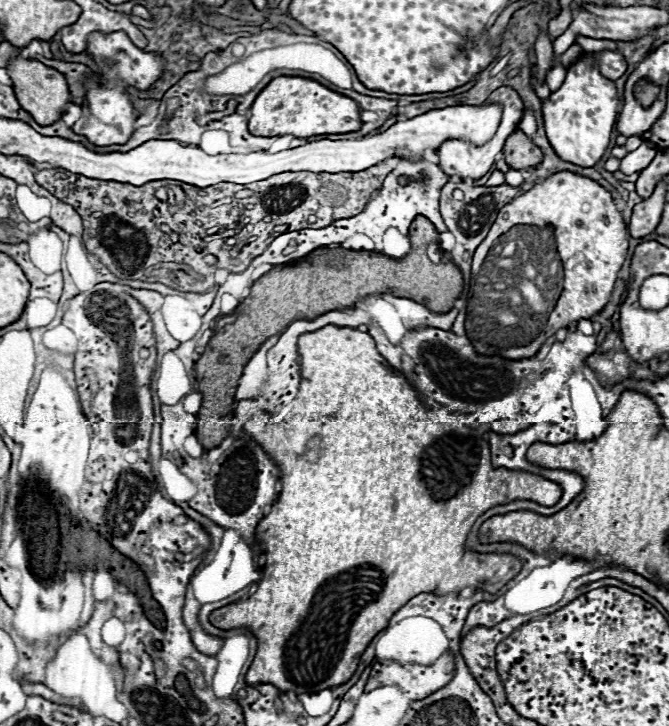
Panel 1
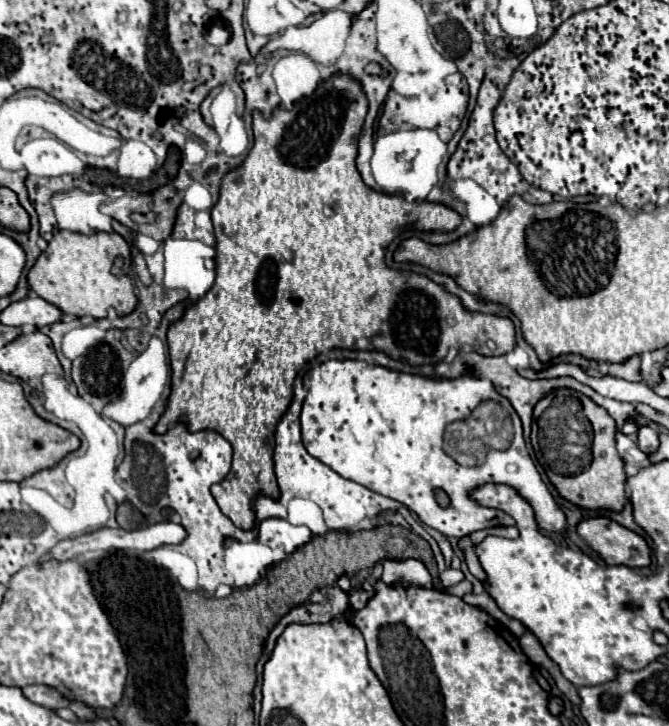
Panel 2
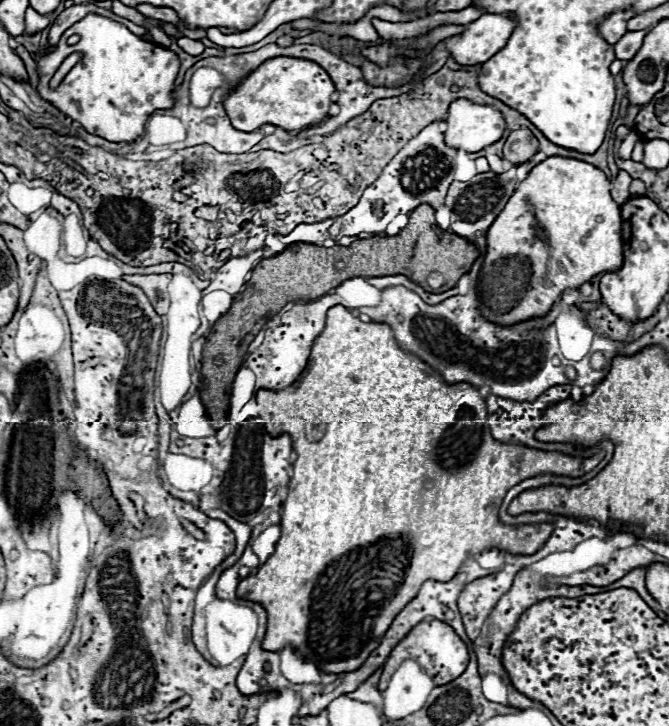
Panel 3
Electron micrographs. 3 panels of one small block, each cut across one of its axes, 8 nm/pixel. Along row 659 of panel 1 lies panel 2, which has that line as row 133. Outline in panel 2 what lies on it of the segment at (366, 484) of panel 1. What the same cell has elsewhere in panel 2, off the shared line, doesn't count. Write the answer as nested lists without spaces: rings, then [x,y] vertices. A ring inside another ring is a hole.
[[[330,76],[324,80],[312,96],[300,100],[292,110],[286,110],[282,106],[274,108],[270,118],[262,116],[262,112],[254,112],[254,146],[244,158],[244,162],[238,168],[232,168],[220,184],[220,200],[212,208],[212,222],[216,232],[216,280],[212,288],[194,304],[190,304],[180,320],[174,320],[168,328],[168,346],[170,346],[170,364],[172,364],[172,396],[168,402],[166,412],[162,414],[160,422],[156,424],[156,432],[166,432],[170,424],[186,422],[190,430],[216,430],[220,432],[234,448],[234,460],[232,460],[232,474],[228,474],[220,484],[212,486],[212,496],[216,498],[216,504],[220,510],[242,530],[248,530],[254,526],[254,512],[252,512],[252,500],[258,492],[264,492],[270,498],[278,498],[278,484],[274,476],[274,432],[278,420],[284,416],[284,412],[290,406],[292,400],[292,382],[296,378],[298,368],[302,368],[308,360],[312,360],[316,354],[328,350],[328,348],[350,348],[350,350],[384,350],[388,356],[402,360],[410,366],[422,366],[422,364],[436,364],[446,358],[450,346],[462,346],[470,344],[474,350],[482,354],[506,354],[514,348],[514,324],[508,316],[494,316],[494,314],[482,314],[482,312],[470,312],[464,308],[458,296],[450,294],[444,286],[432,282],[424,274],[416,272],[398,272],[384,264],[384,250],[392,240],[392,234],[398,226],[406,222],[414,222],[420,230],[454,230],[462,216],[440,202],[408,202],[404,196],[390,196],[384,192],[376,192],[370,186],[364,184],[362,176],[358,176],[356,168],[356,152],[358,152],[358,136],[364,124],[368,112],[368,100],[362,92],[362,84],[354,80],[354,76]],[[488,342],[494,342],[496,350],[488,348]]]

